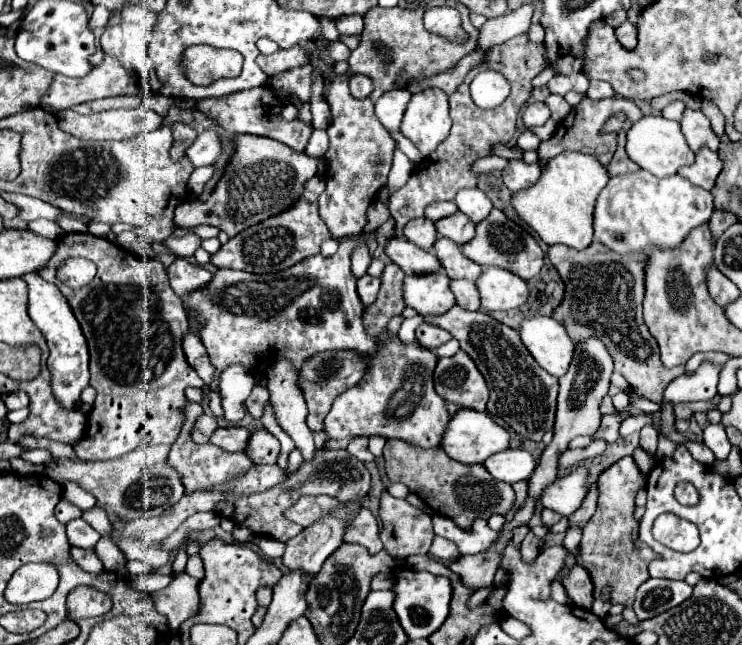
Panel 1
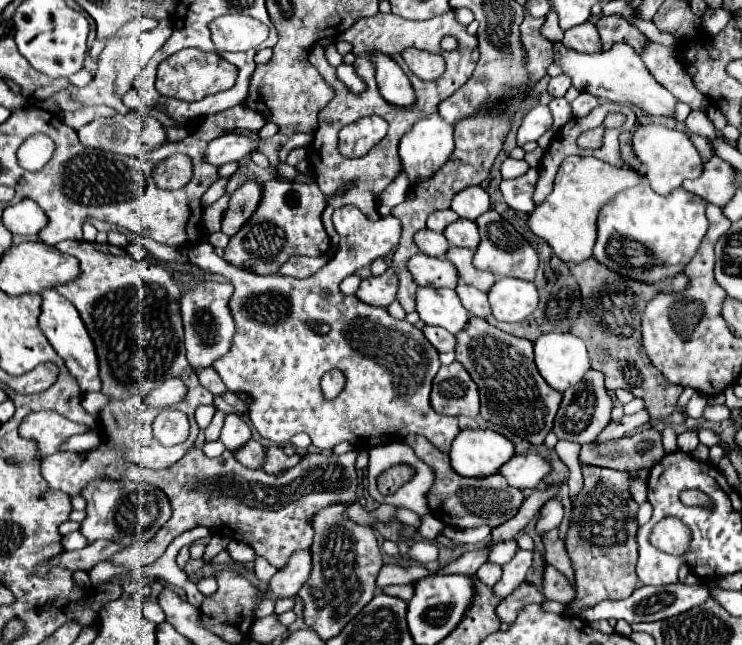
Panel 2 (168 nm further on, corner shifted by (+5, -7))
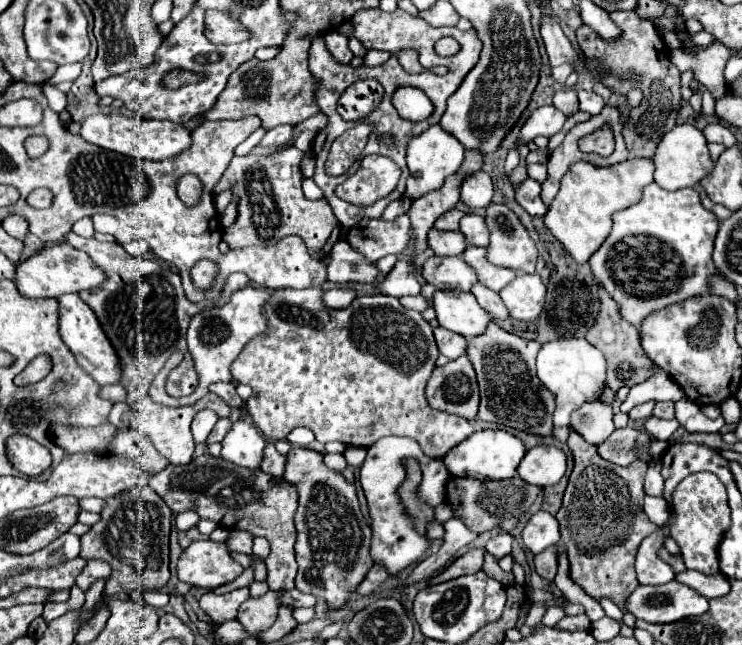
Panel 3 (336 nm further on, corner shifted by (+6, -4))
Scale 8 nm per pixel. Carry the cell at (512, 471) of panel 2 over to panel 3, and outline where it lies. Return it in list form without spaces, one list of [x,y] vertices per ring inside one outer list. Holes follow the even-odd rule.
[[[534,446],[518,464],[518,476],[534,486],[558,484],[566,472],[566,456],[556,446]]]

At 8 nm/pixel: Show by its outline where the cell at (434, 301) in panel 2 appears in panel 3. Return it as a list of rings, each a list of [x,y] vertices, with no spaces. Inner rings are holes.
[[[436,290],[432,306],[436,310],[436,320],[442,328],[462,334],[466,340],[482,334],[492,320],[486,310],[482,310],[470,292],[458,290]]]

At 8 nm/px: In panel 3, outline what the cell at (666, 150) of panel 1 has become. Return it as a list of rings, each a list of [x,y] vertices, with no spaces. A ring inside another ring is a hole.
[[[680,124],[674,126],[674,130],[670,130],[668,134],[662,136],[662,142],[658,144],[658,150],[654,154],[654,164],[656,164],[656,172],[654,172],[654,182],[664,188],[664,190],[678,190],[678,188],[688,188],[688,186],[696,186],[704,176],[708,176],[714,168],[714,162],[708,156],[708,148],[706,148],[706,138],[704,134],[692,126],[692,124]]]

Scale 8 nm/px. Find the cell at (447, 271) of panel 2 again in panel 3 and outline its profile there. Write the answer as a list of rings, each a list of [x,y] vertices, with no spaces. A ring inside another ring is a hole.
[[[430,256],[422,264],[422,276],[428,284],[434,284],[436,288],[452,288],[452,290],[464,290],[468,292],[472,284],[476,284],[474,270],[460,258],[460,256]]]

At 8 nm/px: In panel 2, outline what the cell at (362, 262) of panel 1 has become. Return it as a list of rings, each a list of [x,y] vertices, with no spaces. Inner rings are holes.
[[[357,275],[347,277],[347,279],[341,283],[341,293],[343,293],[343,295],[355,295],[357,289],[359,289],[359,283],[361,283],[361,279],[359,279]]]

